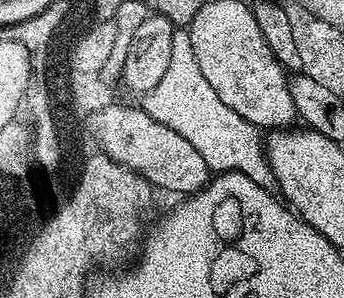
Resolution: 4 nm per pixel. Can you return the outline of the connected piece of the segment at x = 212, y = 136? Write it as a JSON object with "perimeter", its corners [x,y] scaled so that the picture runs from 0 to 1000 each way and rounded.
{"perimeter":[[[544,94],[512,97],[506,171],[494,171],[494,225],[483,225],[483,252],[471,252],[459,292],[416,315],[413,359],[436,389],[459,399],[459,413],[483,413],[483,426],[517,440],[529,466],[544,466],[576,520],[599,534],[608,570],[701,581],[770,628],[794,617],[797,591],[779,554],[773,473],[759,436],[703,399],[692,372],[669,372],[669,359],[645,346],[622,292],[599,272]]]}

